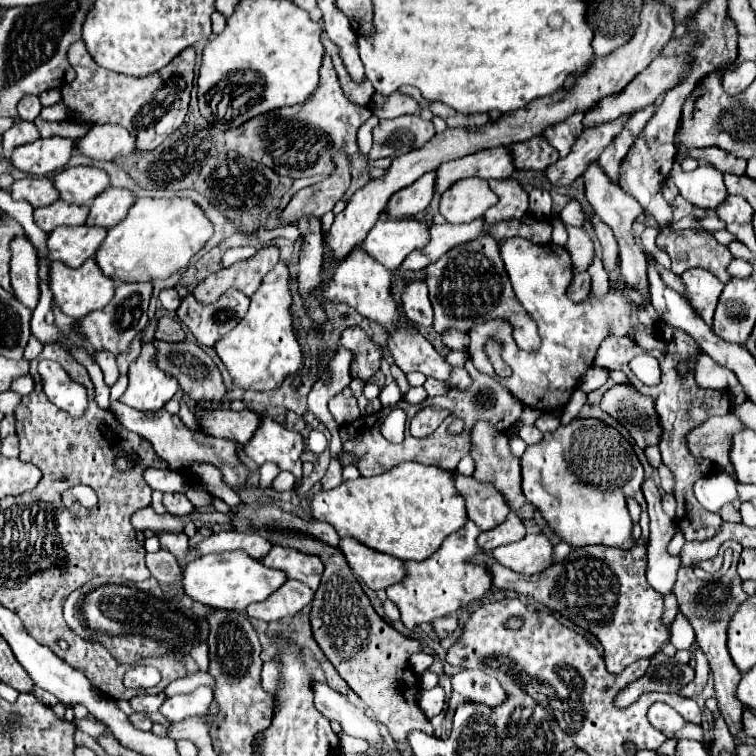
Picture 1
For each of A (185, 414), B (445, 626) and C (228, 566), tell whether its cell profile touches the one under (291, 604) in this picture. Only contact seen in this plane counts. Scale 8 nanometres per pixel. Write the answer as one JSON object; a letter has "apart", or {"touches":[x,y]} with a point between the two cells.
{"A":"apart","B":"apart","C":{"touches":[267,596]}}

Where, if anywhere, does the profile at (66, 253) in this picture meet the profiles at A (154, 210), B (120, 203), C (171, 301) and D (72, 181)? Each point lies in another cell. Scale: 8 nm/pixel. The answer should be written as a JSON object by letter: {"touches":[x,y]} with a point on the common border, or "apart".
{"A":{"touches":[100,244]},"B":{"touches":[96,226]},"C":"apart","D":"apart"}

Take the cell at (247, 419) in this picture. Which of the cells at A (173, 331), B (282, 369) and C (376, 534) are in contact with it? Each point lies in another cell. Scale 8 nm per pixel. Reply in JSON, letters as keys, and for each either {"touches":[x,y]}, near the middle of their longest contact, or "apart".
{"A":"apart","B":"apart","C":"apart"}

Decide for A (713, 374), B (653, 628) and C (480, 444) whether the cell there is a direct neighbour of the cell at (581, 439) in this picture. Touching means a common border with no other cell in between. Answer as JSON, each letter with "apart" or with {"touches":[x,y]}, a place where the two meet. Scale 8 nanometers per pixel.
{"A":"apart","B":{"touches":[609,546]},"C":{"touches":[521,481]}}

